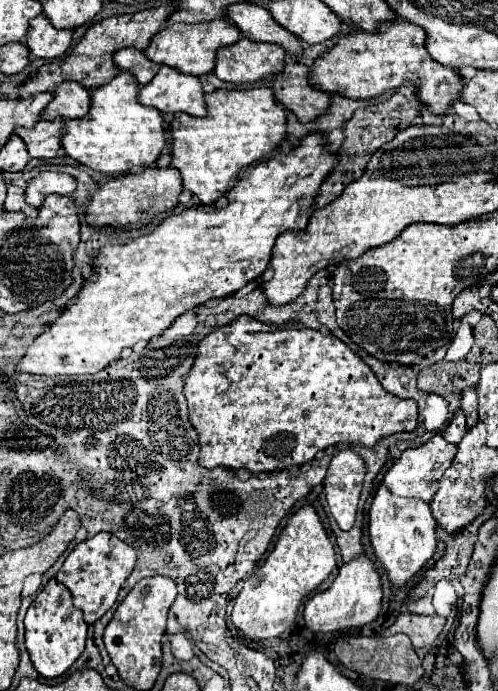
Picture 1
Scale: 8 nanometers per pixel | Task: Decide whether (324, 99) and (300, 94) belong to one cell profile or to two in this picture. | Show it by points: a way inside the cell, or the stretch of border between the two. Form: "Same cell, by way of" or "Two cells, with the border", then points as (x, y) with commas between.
Same cell, by way of (312, 96)

